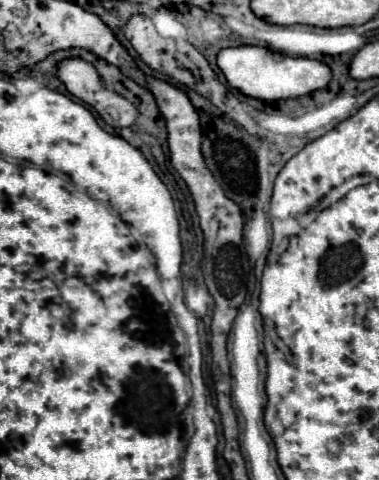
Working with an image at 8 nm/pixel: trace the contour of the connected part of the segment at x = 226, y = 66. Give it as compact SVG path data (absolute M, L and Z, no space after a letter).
M260 46L224 48L218 52L216 64L232 88L240 90L244 96L258 98L258 100L298 98L298 96L324 88L332 78L330 68L318 60L294 58L294 56L286 56L286 54L260 48Z

